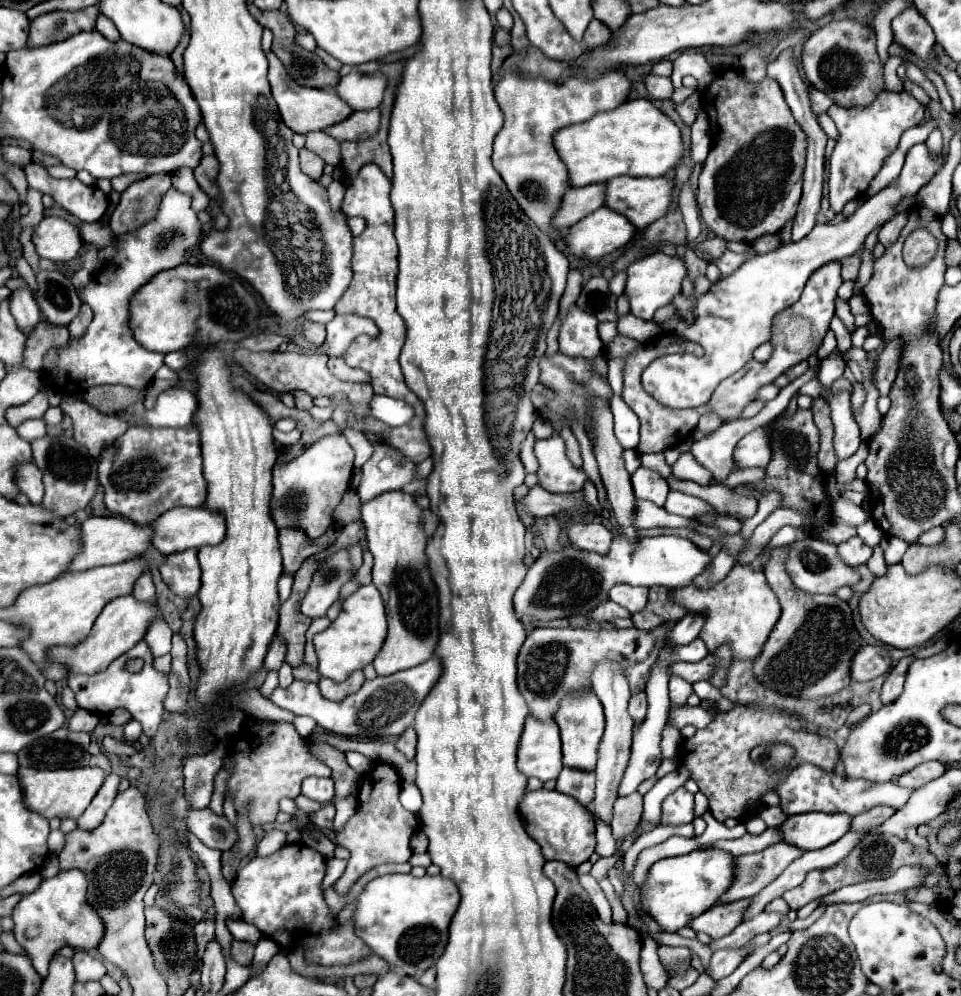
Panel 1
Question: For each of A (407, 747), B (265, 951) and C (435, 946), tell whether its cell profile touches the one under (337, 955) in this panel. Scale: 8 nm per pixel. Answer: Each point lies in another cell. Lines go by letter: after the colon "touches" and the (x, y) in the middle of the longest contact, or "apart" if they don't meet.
A: apart
B: touches (273, 941)
C: touches (361, 938)

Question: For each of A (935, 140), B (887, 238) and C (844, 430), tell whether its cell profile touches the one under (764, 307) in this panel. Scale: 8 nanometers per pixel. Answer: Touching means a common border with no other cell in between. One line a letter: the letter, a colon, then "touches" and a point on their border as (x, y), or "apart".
A: touches (930, 152)
B: touches (888, 219)
C: apart

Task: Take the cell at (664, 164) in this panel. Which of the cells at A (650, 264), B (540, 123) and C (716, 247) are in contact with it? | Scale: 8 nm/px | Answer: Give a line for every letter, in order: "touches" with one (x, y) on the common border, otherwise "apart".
A: apart
B: touches (571, 124)
C: apart

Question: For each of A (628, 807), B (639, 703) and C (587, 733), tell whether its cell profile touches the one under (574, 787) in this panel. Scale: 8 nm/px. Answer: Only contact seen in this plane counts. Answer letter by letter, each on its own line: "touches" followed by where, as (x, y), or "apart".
A: apart
B: apart
C: touches (578, 769)

